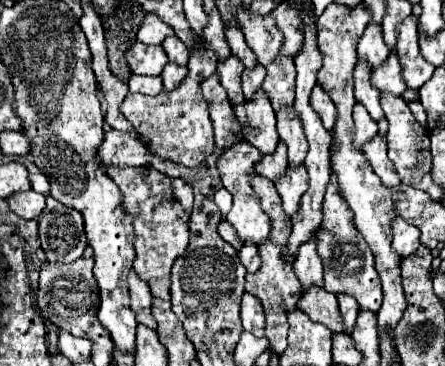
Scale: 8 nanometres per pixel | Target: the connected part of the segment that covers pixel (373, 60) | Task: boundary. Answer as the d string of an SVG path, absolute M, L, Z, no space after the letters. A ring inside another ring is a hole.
M368 24L358 42L358 60L366 60L370 70L376 70L388 56L390 52L382 40L380 28L372 28L372 24Z

